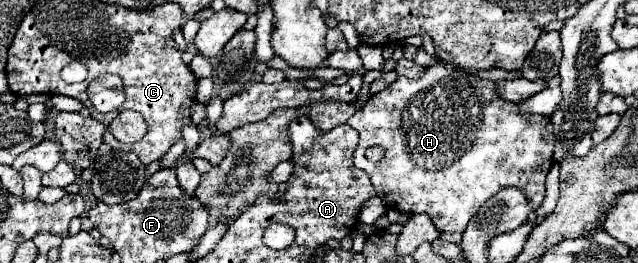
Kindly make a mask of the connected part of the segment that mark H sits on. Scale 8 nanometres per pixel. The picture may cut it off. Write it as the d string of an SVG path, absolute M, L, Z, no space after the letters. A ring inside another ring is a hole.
M436 64L416 80L398 76L382 92L372 94L348 124L360 136L354 150L354 164L370 176L380 198L396 210L410 214L428 212L440 232L464 232L478 208L504 186L520 186L528 192L532 208L538 208L544 200L544 178L552 168L556 140L552 122L548 116L540 114L522 116L516 104L496 98L496 88L490 80L446 70L442 64ZM370 146L384 148L384 158L380 162L366 160L364 152Z

